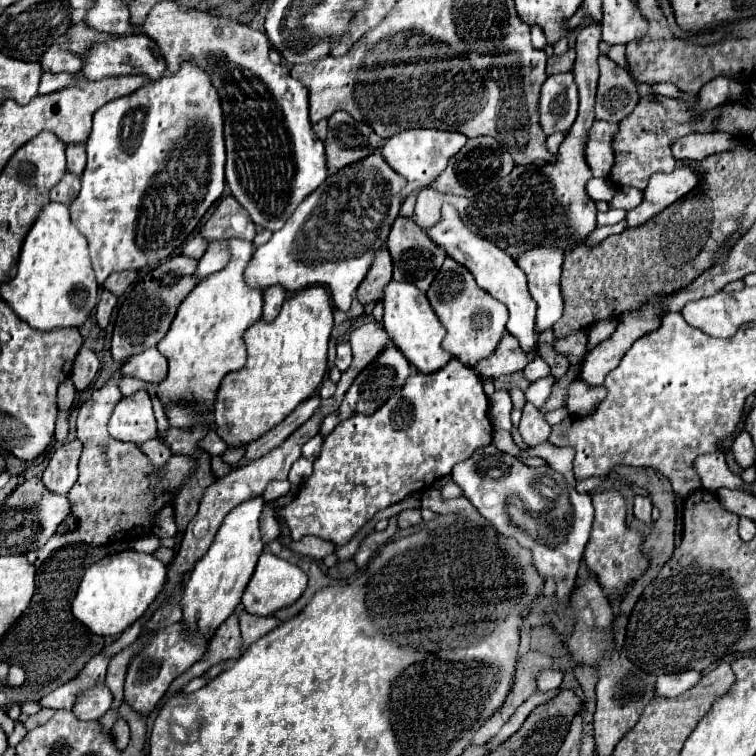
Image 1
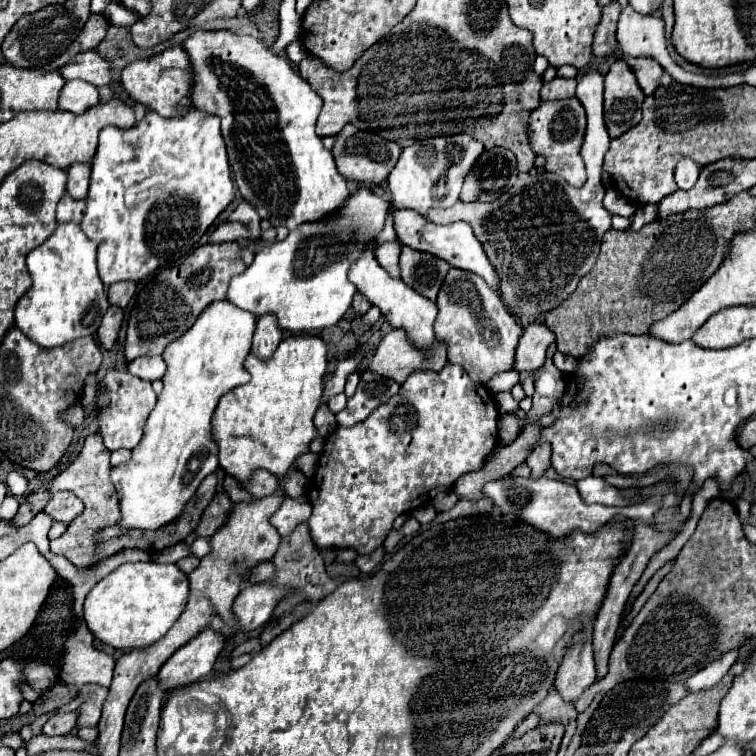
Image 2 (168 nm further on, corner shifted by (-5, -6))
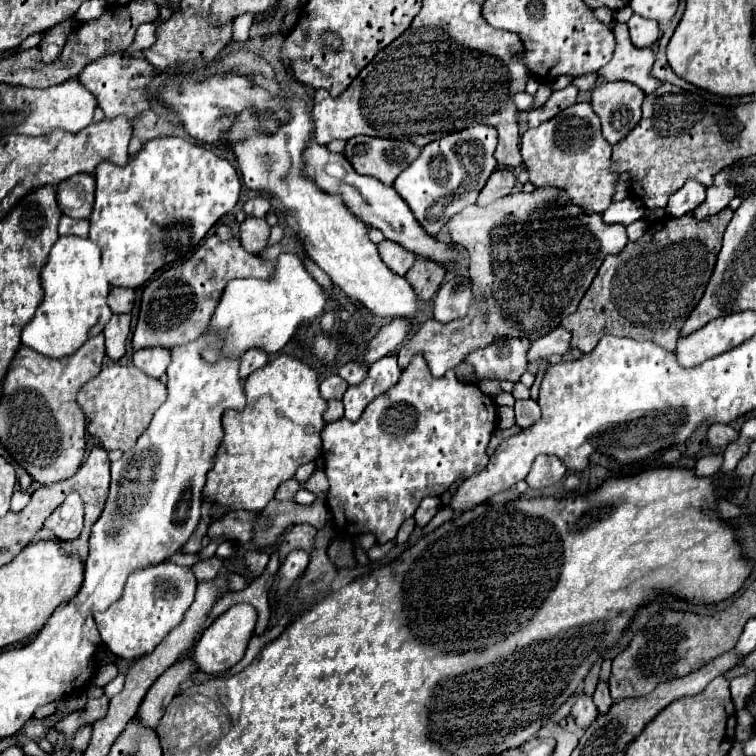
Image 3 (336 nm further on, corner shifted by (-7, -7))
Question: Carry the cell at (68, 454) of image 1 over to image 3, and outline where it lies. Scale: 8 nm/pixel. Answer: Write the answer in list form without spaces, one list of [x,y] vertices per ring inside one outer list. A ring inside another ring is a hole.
[[[70,494],[56,510],[54,514],[46,520],[46,528],[52,530],[60,540],[76,540],[82,532],[82,522],[84,522],[84,506],[80,496]]]

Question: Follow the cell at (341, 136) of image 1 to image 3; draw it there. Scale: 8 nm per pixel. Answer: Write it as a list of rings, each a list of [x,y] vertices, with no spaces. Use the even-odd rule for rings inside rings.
[[[356,136],[348,140],[344,156],[358,174],[374,176],[392,186],[396,176],[420,156],[422,148],[408,140],[386,140],[374,136]]]

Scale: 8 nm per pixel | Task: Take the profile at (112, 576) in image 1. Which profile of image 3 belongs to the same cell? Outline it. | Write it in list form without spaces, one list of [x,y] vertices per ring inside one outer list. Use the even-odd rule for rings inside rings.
[[[162,562],[134,572],[126,582],[124,596],[106,612],[98,612],[94,616],[102,642],[118,658],[138,660],[140,656],[150,654],[168,636],[168,632],[184,620],[184,614],[194,600],[196,584],[198,582],[190,568],[172,562]]]

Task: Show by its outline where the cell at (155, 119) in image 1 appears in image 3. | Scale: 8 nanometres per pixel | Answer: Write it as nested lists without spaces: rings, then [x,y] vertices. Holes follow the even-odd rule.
[[[176,136],[150,140],[136,158],[130,158],[126,166],[102,162],[96,168],[94,178],[96,202],[90,216],[88,240],[102,248],[102,266],[108,282],[124,288],[140,288],[164,264],[170,264],[192,252],[206,232],[218,222],[218,218],[236,206],[240,194],[240,178],[228,160],[220,158],[208,146],[190,144],[188,140]]]

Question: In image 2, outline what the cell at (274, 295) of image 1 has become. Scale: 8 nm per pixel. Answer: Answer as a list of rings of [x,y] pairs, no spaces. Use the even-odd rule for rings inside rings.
[[[262,315],[258,319],[258,327],[256,327],[256,333],[254,333],[252,351],[260,359],[268,359],[276,351],[282,337],[284,337],[284,333],[278,327],[278,319],[274,319],[274,315]]]

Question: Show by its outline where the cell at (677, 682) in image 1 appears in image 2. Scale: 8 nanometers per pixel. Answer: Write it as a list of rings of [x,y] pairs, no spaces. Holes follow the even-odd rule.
[[[728,651],[726,655],[722,655],[720,659],[716,659],[714,663],[706,665],[704,669],[700,669],[696,675],[692,675],[690,679],[684,681],[684,685],[688,687],[690,693],[696,693],[696,691],[706,691],[710,687],[714,687],[726,673],[728,669],[734,665],[738,657],[738,651]]]

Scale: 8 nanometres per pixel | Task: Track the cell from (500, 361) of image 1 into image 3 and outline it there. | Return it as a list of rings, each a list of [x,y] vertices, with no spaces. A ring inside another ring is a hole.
[[[562,326],[554,328],[540,340],[532,342],[532,346],[528,350],[528,360],[534,362],[538,358],[548,358],[552,354],[560,354],[560,356],[566,354],[570,350],[570,338],[572,338],[572,334],[566,328],[562,328]]]

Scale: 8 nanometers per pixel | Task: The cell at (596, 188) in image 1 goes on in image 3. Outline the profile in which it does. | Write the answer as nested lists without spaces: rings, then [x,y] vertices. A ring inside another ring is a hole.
[[[626,198],[622,202],[614,202],[612,208],[608,208],[604,214],[602,214],[602,220],[606,220],[608,224],[622,224],[622,226],[628,226],[640,218],[644,218],[644,204],[640,204],[638,200],[634,198]]]

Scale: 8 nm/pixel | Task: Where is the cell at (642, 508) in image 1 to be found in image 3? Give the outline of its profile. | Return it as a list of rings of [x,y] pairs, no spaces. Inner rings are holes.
[[[600,682],[600,684],[596,686],[594,704],[596,704],[596,708],[598,708],[600,714],[608,712],[608,708],[612,706],[612,698],[610,698],[610,690],[608,690],[608,684],[606,684],[606,682]]]

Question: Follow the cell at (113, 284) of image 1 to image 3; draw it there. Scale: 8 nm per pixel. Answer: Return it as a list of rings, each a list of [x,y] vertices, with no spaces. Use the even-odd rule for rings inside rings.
[[[112,288],[108,296],[108,306],[114,314],[128,314],[134,306],[136,294],[132,288]]]

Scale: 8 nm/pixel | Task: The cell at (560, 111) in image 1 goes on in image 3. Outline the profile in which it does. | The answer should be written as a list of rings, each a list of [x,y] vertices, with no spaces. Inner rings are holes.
[[[578,102],[538,128],[526,130],[520,142],[520,150],[524,168],[528,170],[528,180],[536,188],[564,188],[572,204],[588,212],[602,214],[612,204],[620,174],[610,170],[612,146],[604,140],[600,118],[588,102]]]

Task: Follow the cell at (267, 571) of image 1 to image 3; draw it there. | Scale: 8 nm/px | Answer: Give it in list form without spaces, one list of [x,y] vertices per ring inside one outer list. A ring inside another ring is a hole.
[[[236,604],[230,610],[226,610],[222,616],[218,616],[214,620],[214,624],[200,636],[200,640],[194,646],[192,660],[194,660],[196,668],[204,674],[220,674],[220,672],[230,670],[234,664],[238,664],[244,658],[248,640],[254,634],[256,618],[258,618],[258,614],[252,604]]]

